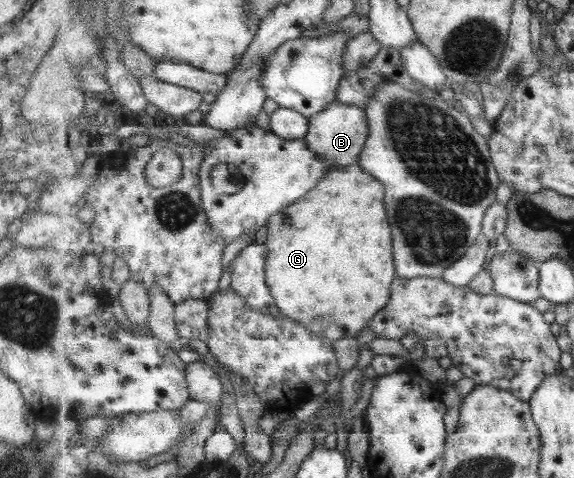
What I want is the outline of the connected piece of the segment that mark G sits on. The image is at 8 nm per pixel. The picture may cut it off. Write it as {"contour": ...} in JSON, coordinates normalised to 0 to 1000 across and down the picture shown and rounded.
{"contour":[[[610,345],[598,351],[582,351],[571,358],[557,381],[537,406],[526,410],[512,427],[491,433],[484,448],[476,448],[465,460],[465,500],[462,502],[465,531],[463,577],[465,590],[474,609],[477,626],[488,655],[502,661],[507,672],[519,672],[533,680],[540,695],[551,703],[564,703],[582,715],[603,707],[618,707],[638,686],[652,663],[676,640],[683,621],[683,594],[693,582],[692,563],[688,561],[688,536],[683,527],[683,481],[672,456],[672,435],[669,435],[669,385],[659,381],[652,368],[638,364],[634,354],[625,345]]]}

